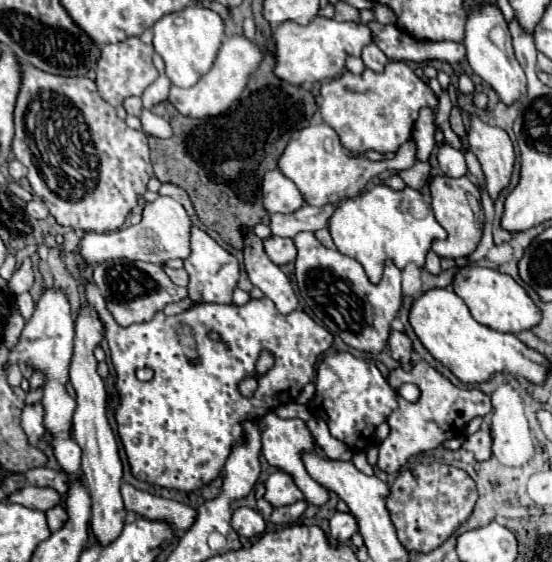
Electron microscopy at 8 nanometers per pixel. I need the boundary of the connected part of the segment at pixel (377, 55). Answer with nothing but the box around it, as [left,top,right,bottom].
[362,43,388,71]

